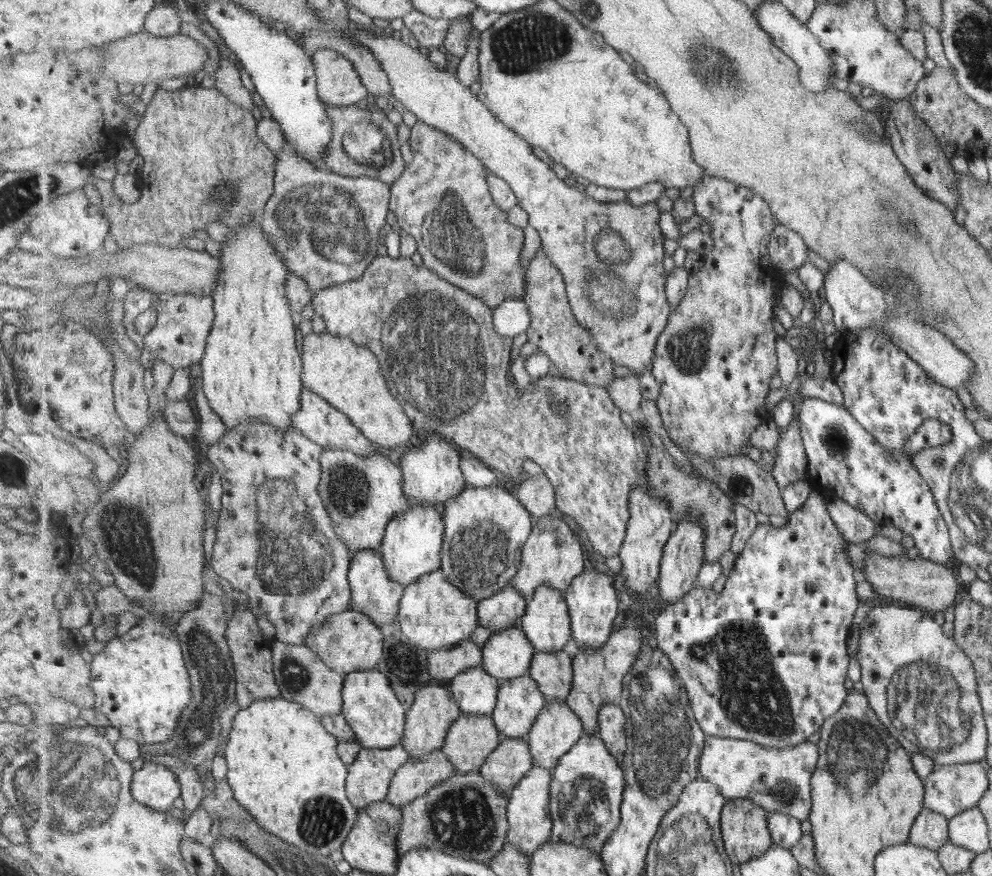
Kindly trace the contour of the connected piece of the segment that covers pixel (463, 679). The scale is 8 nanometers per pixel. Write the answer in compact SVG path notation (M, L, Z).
M483 665L467 668L448 687L463 714L493 715L498 703L501 681L491 676Z

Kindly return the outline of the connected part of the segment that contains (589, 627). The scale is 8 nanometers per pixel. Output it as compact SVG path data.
M591 567L586 568L581 575L573 579L573 583L566 590L566 602L570 606L571 628L573 628L573 638L578 648L601 647L609 640L609 635L613 633L613 622L617 618L617 590L613 588L615 578L609 574L603 574L599 570Z

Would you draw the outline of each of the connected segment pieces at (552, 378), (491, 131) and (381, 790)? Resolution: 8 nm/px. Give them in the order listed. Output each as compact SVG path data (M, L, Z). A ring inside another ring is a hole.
M420 254L399 258L377 256L363 277L331 285L315 294L312 302L315 314L322 318L331 335L349 338L375 352L396 400L405 407L413 427L421 428L417 441L423 442L429 435L439 433L458 450L477 455L486 465L511 478L513 483L522 472L521 462L530 459L559 488L557 509L580 529L590 549L603 557L620 554L631 522L631 491L644 480L639 472L635 436L621 420L622 410L615 405L606 388L566 379L553 371L533 381L533 388L519 397L514 380L509 383L507 377L513 340L512 337L505 340L496 332L495 309L439 276L424 264ZM417 354L423 364L419 372ZM556 396L568 405L565 414L553 410L552 402L558 400Z
M351 22L347 29L349 29L349 33L355 39L359 39L363 45L367 45L375 53L375 57L383 65L383 70L388 74L395 99L409 109L417 120L443 130L450 134L450 136L455 137L457 141L461 141L471 153L479 157L479 160L488 168L489 172L503 177L510 184L518 197L518 204L527 212L530 224L539 233L541 248L545 250L547 255L549 255L549 259L562 272L574 314L585 329L587 329L587 322L589 320L581 318L581 308L589 310L593 306L591 294L589 292L585 294L585 280L587 280L587 276L591 272L597 274L597 272L603 272L603 270L609 268L609 274L613 274L613 279L603 280L603 284L601 284L603 295L599 297L595 307L601 308L599 304L604 302L605 298L609 302L609 304L605 305L605 310L617 311L617 318L619 320L615 318L615 344L613 344L613 316L611 314L609 314L609 334L599 334L599 330L595 328L592 338L596 341L597 347L601 348L605 353L611 352L613 354L613 348L615 348L615 364L627 367L631 374L637 373L640 375L644 371L651 369L659 338L666 329L669 315L671 315L674 309L666 293L669 272L665 270L665 264L663 264L663 258L665 258L665 248L663 248L665 236L663 236L661 226L659 226L659 216L661 216L661 213L659 213L657 203L652 202L641 206L635 206L629 202L604 203L594 199L587 191L581 192L579 188L565 184L563 179L553 172L547 162L543 162L541 158L537 158L533 154L533 147L525 138L518 136L513 130L510 130L506 126L507 124L499 120L499 117L495 116L487 108L486 104L476 94L473 94L467 85L459 80L456 71L442 70L429 59L429 56L421 54L415 48L411 48L411 46L402 42L396 34L392 34L389 31L383 33L374 28L361 28L355 22ZM605 228L611 228L611 230L615 230L617 234L623 236L623 240L629 244L631 259L627 259L623 263L603 264L603 259L599 257L599 253L595 250L595 242L597 242L599 232Z
M403 744L388 749L361 749L355 762L349 766L350 772L346 785L350 801L359 810L359 813L361 809L365 809L369 804L381 802L388 798L391 782L396 772L410 760L409 751L407 751Z

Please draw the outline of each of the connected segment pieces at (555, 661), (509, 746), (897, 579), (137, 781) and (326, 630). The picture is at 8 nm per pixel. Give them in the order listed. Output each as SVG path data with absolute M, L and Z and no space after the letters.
M537 650L528 674L539 683L546 701L566 701L574 687L574 657L563 651L548 653Z
M503 737L500 745L487 757L487 761L481 765L480 773L491 780L497 789L501 789L509 794L517 783L527 775L527 772L534 766L533 755L529 748L527 737Z
M867 552L864 576L865 580L872 584L877 594L895 598L912 608L925 612L944 612L947 607L953 606L953 600L957 596L957 580L949 567L945 568L939 563L922 559L919 556L884 557L875 552Z
M145 762L132 780L132 795L140 804L168 813L181 796L181 783L165 764Z
M348 610L342 615L331 615L322 626L317 626L307 635L305 644L311 646L316 653L335 671L344 676L357 671L375 668L381 662L381 654L385 648L385 636L378 624L369 615Z

